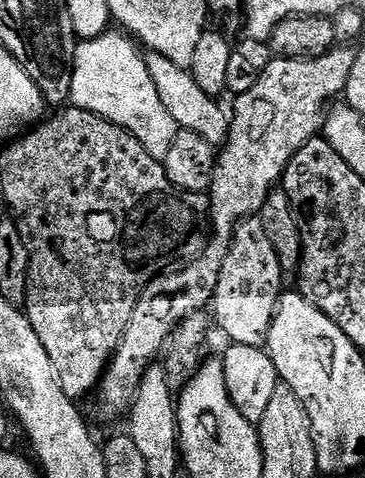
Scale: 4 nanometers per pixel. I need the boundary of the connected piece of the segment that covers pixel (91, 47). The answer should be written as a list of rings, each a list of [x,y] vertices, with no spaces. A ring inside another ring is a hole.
[[[107,31],[94,40],[81,40],[74,48],[72,87],[70,88],[71,104],[77,109],[88,110],[108,119],[113,125],[128,130],[153,158],[165,160],[171,143],[178,132],[175,120],[165,110],[159,92],[152,77],[148,74],[145,58],[138,53],[135,42],[123,32]]]

